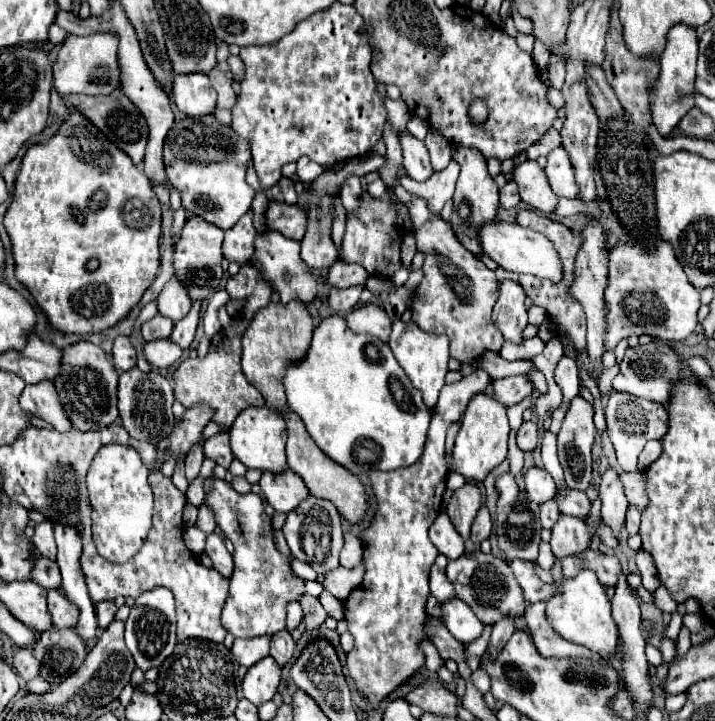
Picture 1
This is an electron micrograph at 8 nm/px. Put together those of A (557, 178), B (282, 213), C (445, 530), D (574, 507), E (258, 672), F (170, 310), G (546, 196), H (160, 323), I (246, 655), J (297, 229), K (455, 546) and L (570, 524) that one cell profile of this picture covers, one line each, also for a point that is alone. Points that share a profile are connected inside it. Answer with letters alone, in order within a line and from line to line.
A
B J
C K
D
E
F
G
H
I
L

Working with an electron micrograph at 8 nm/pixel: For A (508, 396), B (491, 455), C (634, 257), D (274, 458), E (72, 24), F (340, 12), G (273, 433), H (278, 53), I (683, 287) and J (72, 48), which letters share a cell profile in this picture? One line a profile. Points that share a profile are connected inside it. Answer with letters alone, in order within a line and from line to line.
A
B
C I
D G
E
F H
J

